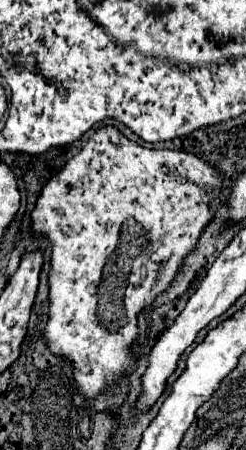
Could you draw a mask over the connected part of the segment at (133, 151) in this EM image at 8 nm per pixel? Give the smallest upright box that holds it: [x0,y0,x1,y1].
[31,127,223,397]

